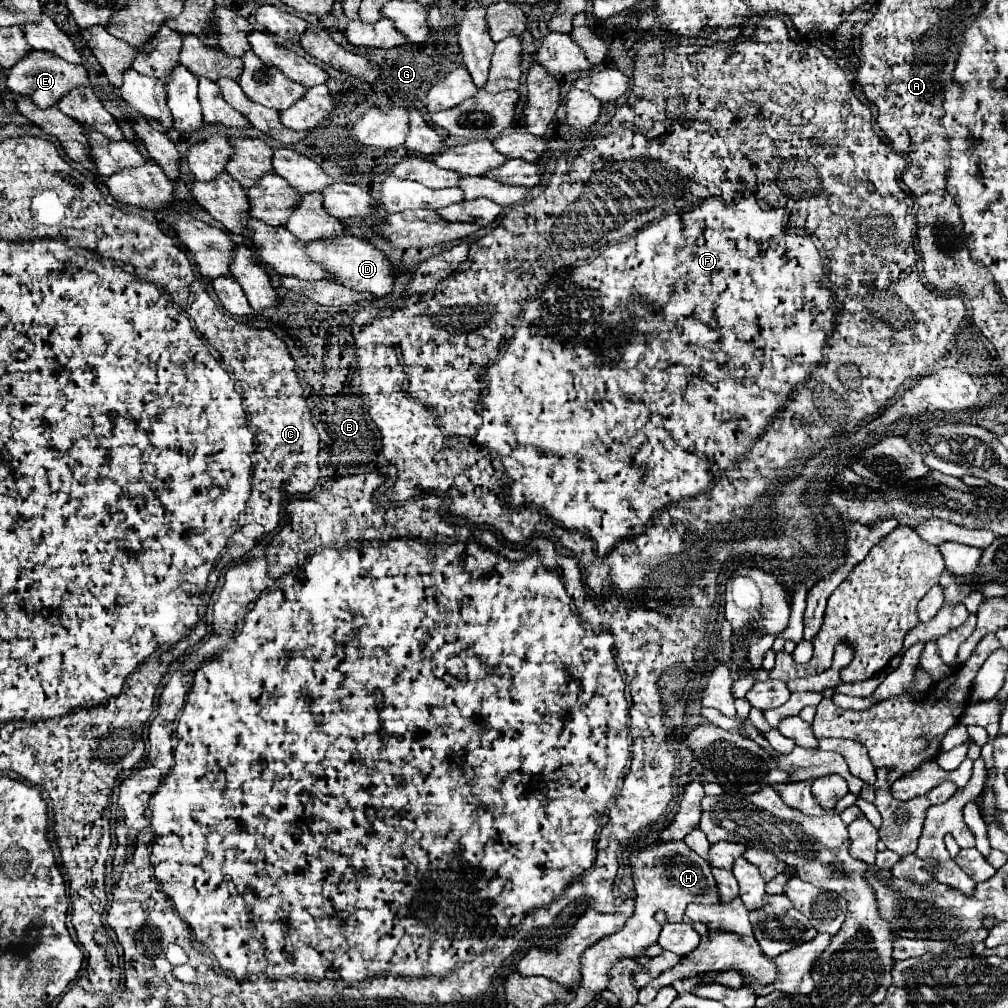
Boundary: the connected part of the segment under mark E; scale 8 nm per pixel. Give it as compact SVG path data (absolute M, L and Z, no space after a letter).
M31 51L27 55L27 59L21 59L7 73L7 87L13 93L21 95L21 97L29 97L41 109L57 105L59 99L63 95L67 95L71 89L87 87L87 85L89 85L89 77L87 77L87 69L85 67L75 67L75 65L65 63L63 59L55 59L53 55L47 55L43 51Z

